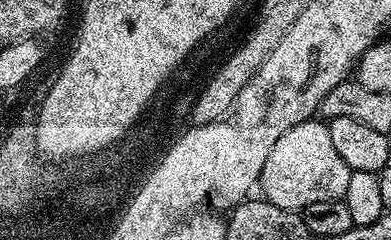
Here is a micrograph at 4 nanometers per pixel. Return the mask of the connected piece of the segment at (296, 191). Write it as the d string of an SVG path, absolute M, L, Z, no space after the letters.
M310 120L287 128L287 132L275 140L275 148L271 148L267 164L263 164L259 190L262 190L264 201L275 204L275 208L300 212L307 204L315 204L318 200L344 199L352 178L355 178L354 171L343 164L339 152L335 152L335 144L331 144L328 125L321 120Z

